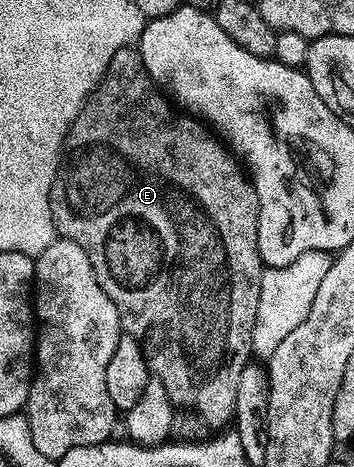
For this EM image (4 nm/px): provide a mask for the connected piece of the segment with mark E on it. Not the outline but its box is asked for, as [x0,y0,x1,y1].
[51,46,265,430]

